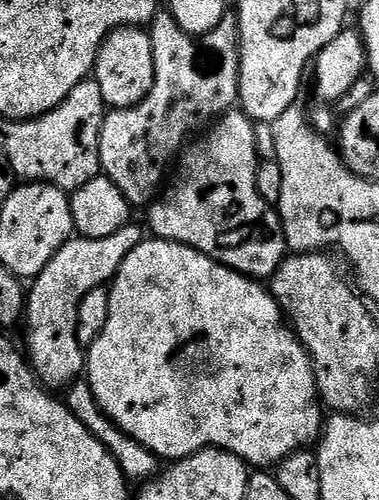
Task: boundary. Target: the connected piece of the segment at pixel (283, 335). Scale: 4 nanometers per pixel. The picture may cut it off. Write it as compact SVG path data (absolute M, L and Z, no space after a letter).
M159 239L141 241L138 247L134 247L134 251L130 251L130 255L126 255L120 269L112 278L110 319L106 319L102 335L98 335L98 339L94 339L94 343L86 349L86 384L94 391L94 399L98 399L105 415L123 433L130 435L130 439L168 463L181 461L201 449L213 448L233 453L252 467L275 467L290 454L311 446L322 432L322 402L316 389L316 372L312 369L312 361L308 358L303 343L296 338L295 332L281 313L280 304L272 298L271 292L265 286L263 289L260 285L263 284L259 280L242 275L182 243Z

